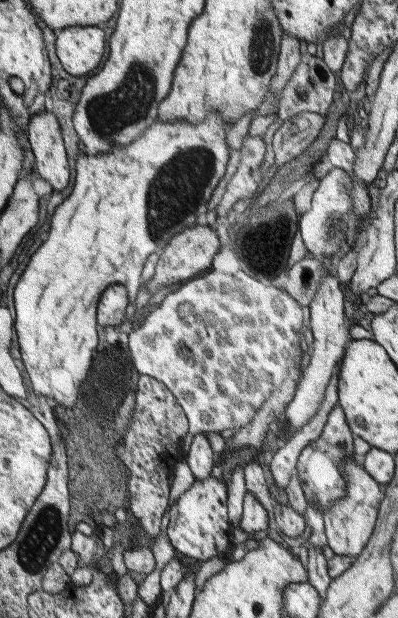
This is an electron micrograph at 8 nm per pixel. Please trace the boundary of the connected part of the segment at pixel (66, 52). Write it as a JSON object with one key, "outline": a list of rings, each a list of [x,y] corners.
{"outline":[[[96,26],[63,29],[57,38],[58,57],[73,76],[91,73],[103,60],[105,32]]]}

